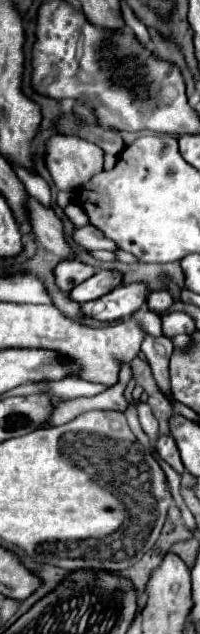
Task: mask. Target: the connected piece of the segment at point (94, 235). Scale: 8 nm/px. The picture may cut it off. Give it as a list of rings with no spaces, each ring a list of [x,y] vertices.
[[[95,226],[77,228],[73,232],[73,242],[89,252],[91,250],[117,250],[117,246],[113,246],[113,242],[109,242],[99,230],[95,230]]]

